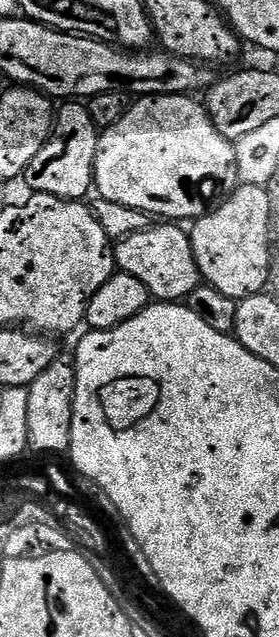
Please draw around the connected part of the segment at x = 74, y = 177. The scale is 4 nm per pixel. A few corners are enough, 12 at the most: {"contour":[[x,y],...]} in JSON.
{"contour":[[65,102],[23,184],[64,200],[94,191],[99,130]]}

